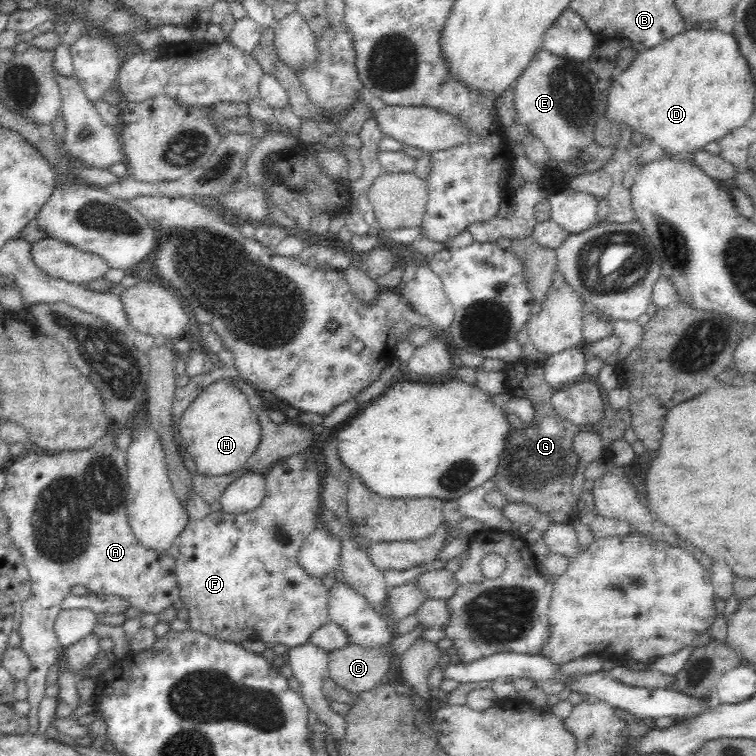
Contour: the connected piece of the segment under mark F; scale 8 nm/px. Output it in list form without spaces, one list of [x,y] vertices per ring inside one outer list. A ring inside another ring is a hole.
[[[302,451],[291,454],[286,458],[280,459],[264,472],[266,494],[262,504],[253,511],[242,514],[230,514],[226,511],[212,511],[206,518],[195,521],[190,520],[185,529],[179,534],[179,555],[175,559],[175,572],[178,585],[180,586],[180,600],[184,603],[184,617],[188,621],[191,630],[206,634],[207,636],[218,638],[222,641],[229,641],[240,644],[243,640],[253,640],[270,642],[274,645],[283,644],[284,646],[294,648],[300,644],[307,643],[314,630],[327,624],[328,615],[328,598],[329,590],[318,578],[311,578],[298,563],[298,555],[302,548],[302,543],[313,530],[318,527],[318,514],[322,506],[320,500],[320,478],[322,478],[322,469],[320,462],[323,460],[321,455],[317,456],[316,452]]]

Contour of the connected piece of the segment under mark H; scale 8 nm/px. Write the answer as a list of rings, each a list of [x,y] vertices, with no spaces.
[[[228,378],[214,380],[187,406],[177,429],[187,446],[197,474],[211,479],[244,467],[260,442],[261,428],[257,414],[244,394]]]

